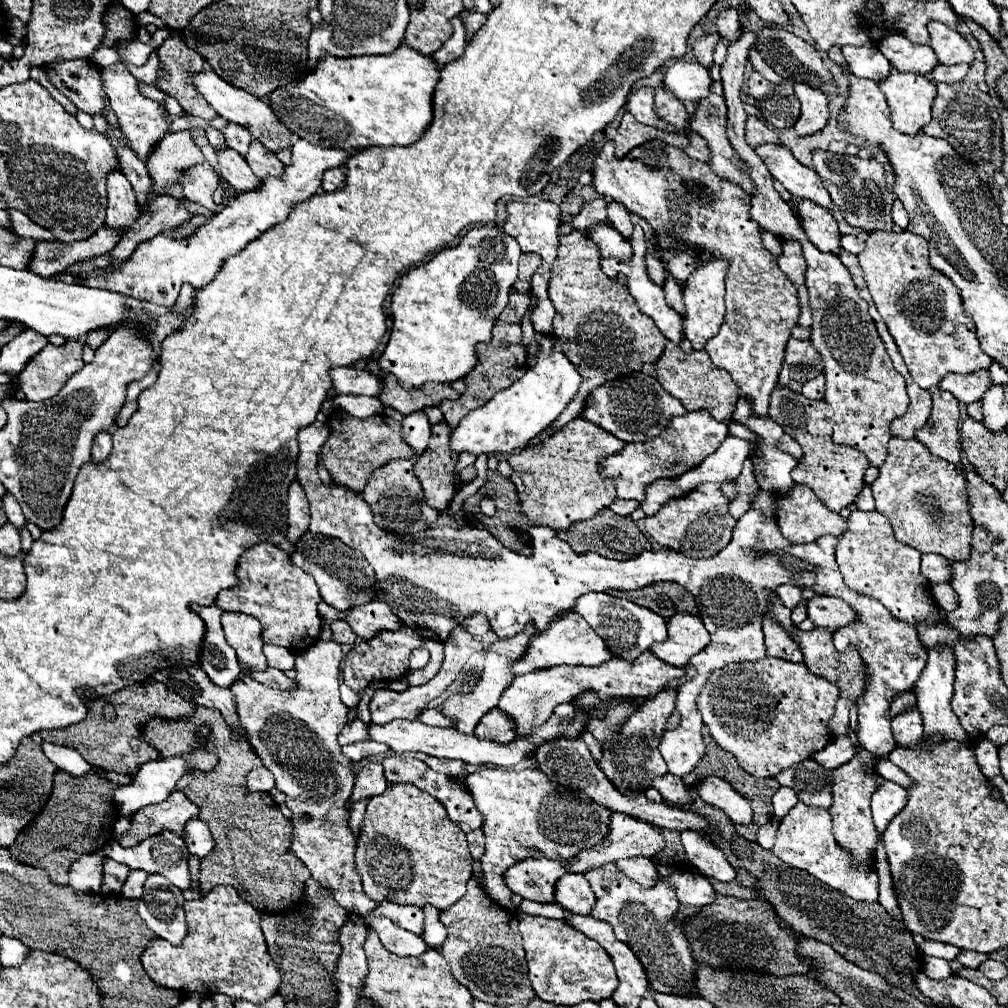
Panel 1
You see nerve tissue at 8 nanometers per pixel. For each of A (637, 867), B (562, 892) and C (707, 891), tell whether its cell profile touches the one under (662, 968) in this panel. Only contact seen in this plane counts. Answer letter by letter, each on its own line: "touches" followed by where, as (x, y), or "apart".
A: touches (633, 879)
B: touches (591, 890)
C: touches (675, 889)

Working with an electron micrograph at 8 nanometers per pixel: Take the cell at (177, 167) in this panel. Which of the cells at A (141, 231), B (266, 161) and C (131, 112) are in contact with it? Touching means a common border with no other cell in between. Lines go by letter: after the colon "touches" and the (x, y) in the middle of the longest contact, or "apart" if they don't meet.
A: touches (159, 193)
B: apart
C: touches (157, 144)

